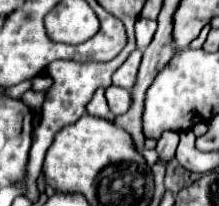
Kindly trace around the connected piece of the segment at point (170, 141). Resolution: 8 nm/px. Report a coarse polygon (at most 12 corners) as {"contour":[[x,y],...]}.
{"contour":[[166,131],[156,145],[158,157],[170,163],[176,155],[178,133]]}

